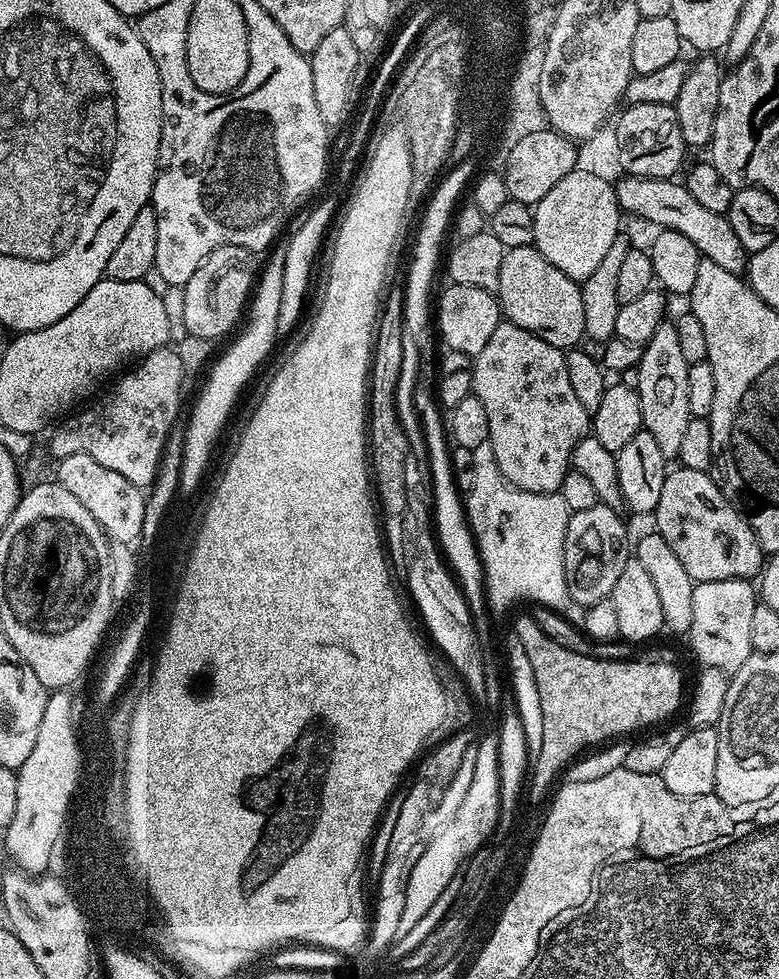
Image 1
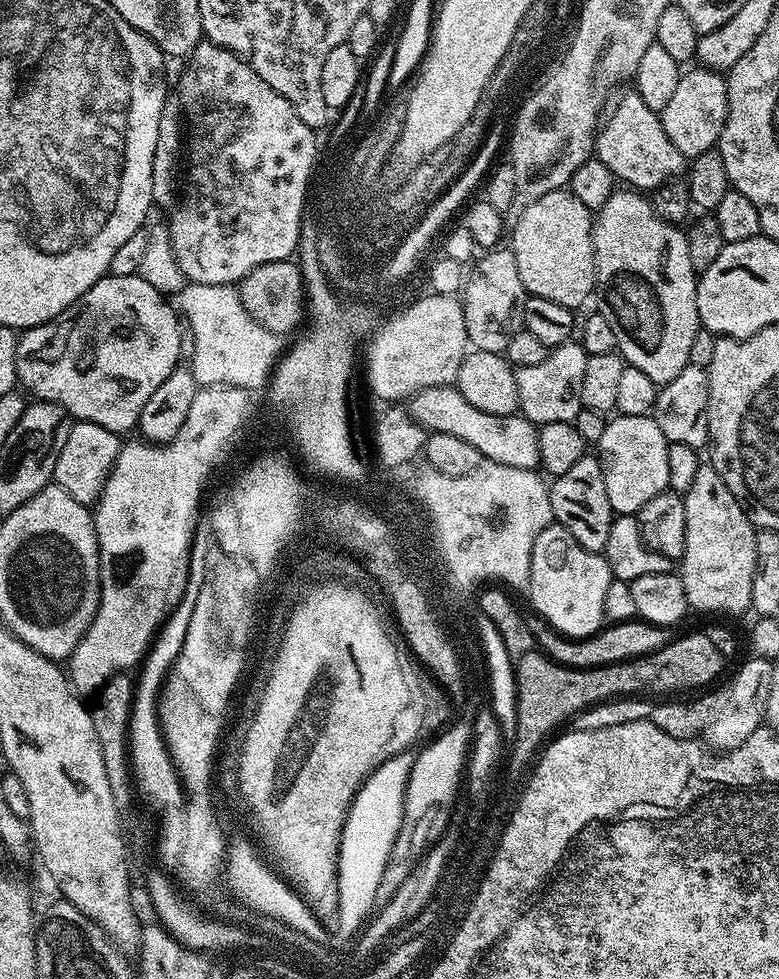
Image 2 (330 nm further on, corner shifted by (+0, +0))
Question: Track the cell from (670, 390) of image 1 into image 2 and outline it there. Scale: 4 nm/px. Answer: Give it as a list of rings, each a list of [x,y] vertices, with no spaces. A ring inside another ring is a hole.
[[[613,190],[604,205],[594,212],[594,308],[614,329],[620,355],[659,386],[670,382],[670,378],[678,378],[689,364],[690,345],[694,343],[694,334],[698,334],[701,328],[696,305],[698,274],[690,262],[687,235],[677,225],[663,220],[652,208],[652,201],[647,195],[636,190],[623,191]]]

